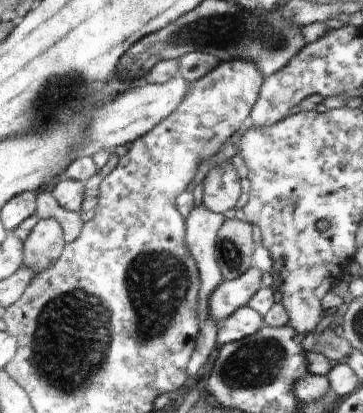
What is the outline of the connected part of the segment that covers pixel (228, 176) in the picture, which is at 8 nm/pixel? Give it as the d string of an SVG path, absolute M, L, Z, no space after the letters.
M231 160L215 166L204 178L203 204L214 213L227 212L235 208L241 196L241 184Z

